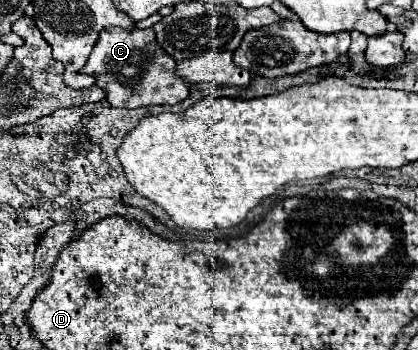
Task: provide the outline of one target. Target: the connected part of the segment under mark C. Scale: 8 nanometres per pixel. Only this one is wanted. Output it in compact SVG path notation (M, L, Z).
M133 27L131 31L125 29L103 29L99 33L97 45L91 51L91 57L87 65L81 69L85 75L95 77L95 85L107 91L107 101L113 107L125 107L125 109L135 109L135 107L147 107L147 105L175 105L189 95L187 83L175 75L175 61L157 45L153 29L137 29Z

